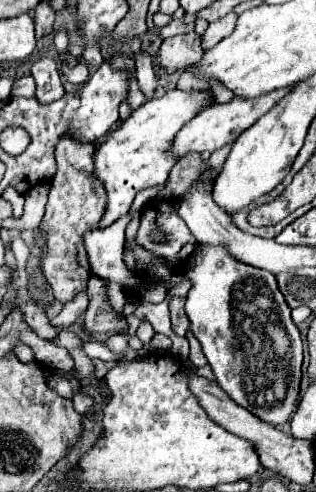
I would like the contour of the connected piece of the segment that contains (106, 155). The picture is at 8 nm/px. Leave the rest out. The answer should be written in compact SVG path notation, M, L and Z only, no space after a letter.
M167 90L161 98L145 102L123 126L117 126L107 136L107 140L95 152L95 174L105 182L107 188L107 210L103 214L101 228L127 214L139 190L161 186L167 180L169 170L177 164L175 160L169 160L169 144L173 142L173 136L177 136L185 122L197 116L197 112L205 108L205 102L213 98L215 94L211 90Z

